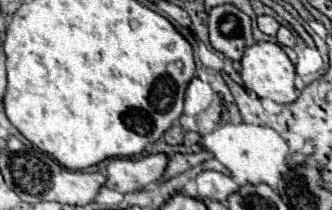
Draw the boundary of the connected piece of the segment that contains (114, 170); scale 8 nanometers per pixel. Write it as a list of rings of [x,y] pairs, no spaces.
[[[153,154],[153,156],[143,156],[139,160],[135,158],[113,158],[107,164],[105,176],[107,182],[103,184],[105,188],[117,190],[117,192],[133,192],[135,188],[149,186],[157,182],[165,168],[167,168],[167,154]]]

